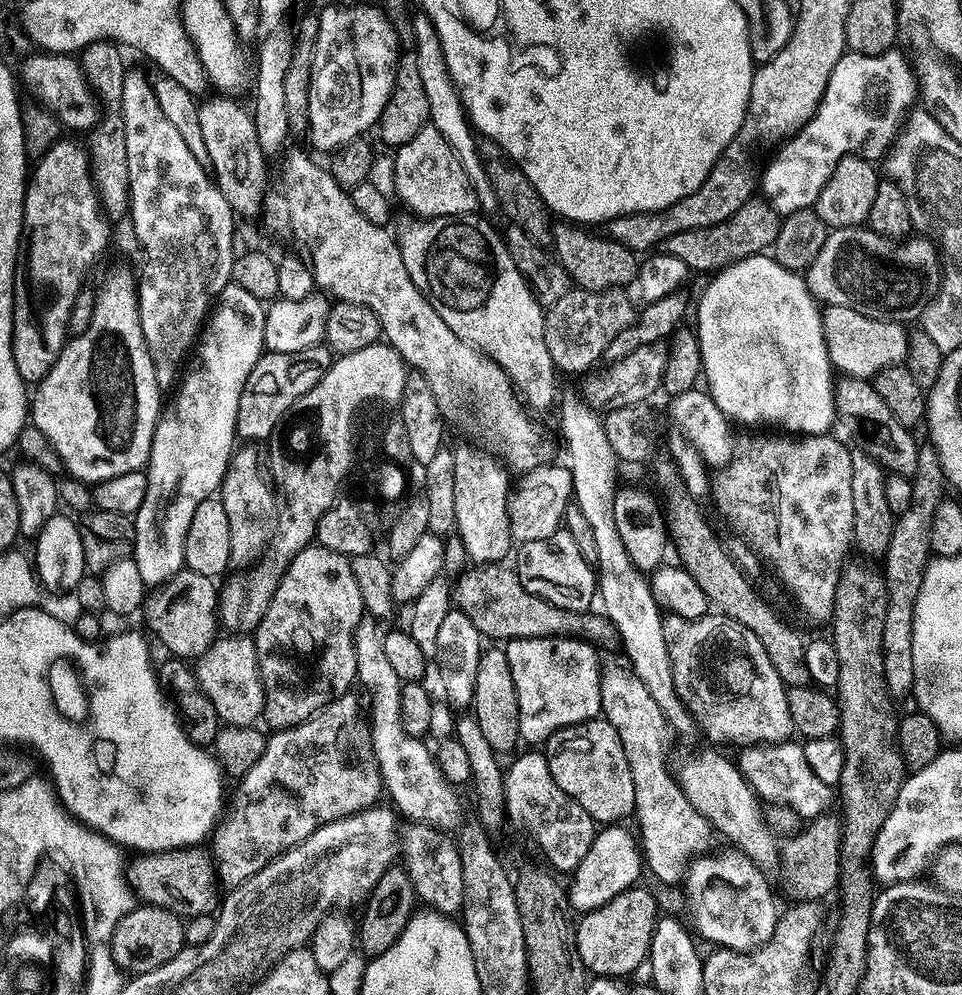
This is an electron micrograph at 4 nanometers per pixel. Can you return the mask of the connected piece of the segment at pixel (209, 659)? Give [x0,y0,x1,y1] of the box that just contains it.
[194,634,264,727]

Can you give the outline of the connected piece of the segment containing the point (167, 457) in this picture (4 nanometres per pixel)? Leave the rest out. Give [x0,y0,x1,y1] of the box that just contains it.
[141,282,266,512]

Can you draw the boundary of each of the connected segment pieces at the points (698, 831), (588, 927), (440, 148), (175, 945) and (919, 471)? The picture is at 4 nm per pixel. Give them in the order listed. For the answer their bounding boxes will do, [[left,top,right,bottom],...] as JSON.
[[600,654,714,885],[576,890,658,978],[394,125,477,219],[111,902,185,974],[882,442,946,608]]

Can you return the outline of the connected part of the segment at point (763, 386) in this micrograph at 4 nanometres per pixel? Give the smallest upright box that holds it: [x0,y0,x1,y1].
[696,254,836,435]

